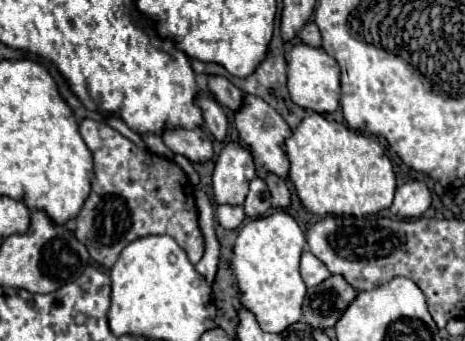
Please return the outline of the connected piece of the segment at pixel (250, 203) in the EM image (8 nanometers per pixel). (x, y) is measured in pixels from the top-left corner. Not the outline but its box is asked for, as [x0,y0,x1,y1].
[243,177,271,217]

